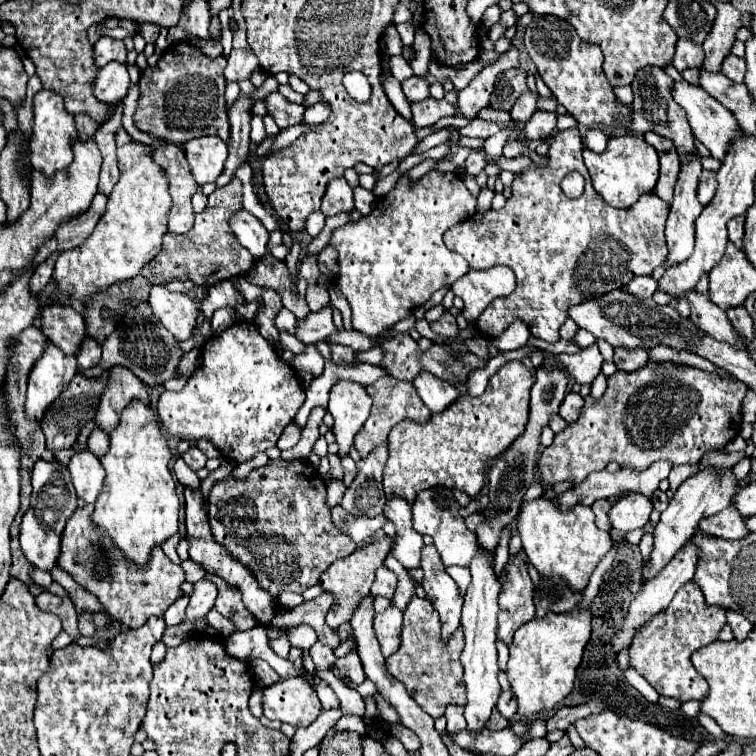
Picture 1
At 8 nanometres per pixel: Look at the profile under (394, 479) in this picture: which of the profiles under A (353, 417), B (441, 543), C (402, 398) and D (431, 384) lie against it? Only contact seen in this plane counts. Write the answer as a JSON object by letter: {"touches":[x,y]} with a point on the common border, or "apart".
{"A":"apart","B":{"touches":[430,488]},"C":{"touches":[410,419]},"D":{"touches":[446,407]}}

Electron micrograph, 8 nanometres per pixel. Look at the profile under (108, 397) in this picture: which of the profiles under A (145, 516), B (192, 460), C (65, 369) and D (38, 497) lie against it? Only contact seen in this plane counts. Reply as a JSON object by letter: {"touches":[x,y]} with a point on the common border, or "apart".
{"A":{"touches":[124,408]},"B":"apart","C":"apart","D":"apart"}

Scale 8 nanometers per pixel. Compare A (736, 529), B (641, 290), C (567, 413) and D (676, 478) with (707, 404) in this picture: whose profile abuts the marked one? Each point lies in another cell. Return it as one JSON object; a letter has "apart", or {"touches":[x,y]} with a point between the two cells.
{"A":"apart","B":"apart","C":{"touches":[580,413]},"D":{"touches":[685,464]}}

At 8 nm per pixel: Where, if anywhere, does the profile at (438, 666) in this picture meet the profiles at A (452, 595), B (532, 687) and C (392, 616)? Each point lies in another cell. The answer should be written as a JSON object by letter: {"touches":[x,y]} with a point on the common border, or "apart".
{"A":{"touches":[440,621]},"B":"apart","C":{"touches":[400,636]}}

